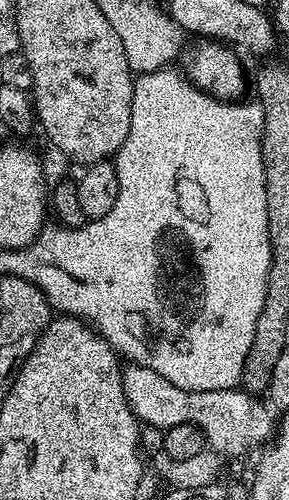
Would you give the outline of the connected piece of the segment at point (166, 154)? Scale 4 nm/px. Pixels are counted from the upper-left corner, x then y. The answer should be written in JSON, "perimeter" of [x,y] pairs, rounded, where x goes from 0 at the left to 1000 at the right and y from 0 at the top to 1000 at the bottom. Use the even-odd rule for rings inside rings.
{"perimeter":[[[592,134],[554,136],[540,144],[505,146],[498,150],[474,150],[467,154],[464,166],[457,170],[457,234],[450,236],[450,268],[436,268],[436,284],[429,290],[415,294],[415,302],[401,306],[394,314],[394,326],[401,332],[401,346],[408,348],[408,404],[394,404],[394,420],[381,420],[381,428],[367,428],[353,436],[339,436],[336,440],[304,440],[287,450],[270,456],[239,456],[221,458],[208,456],[197,464],[197,476],[228,490],[221,502],[208,500],[180,500],[173,496],[145,502],[145,504],[111,504],[125,500],[104,500],[87,506],[90,516],[104,524],[118,524],[118,528],[104,528],[93,536],[69,536],[62,550],[76,556],[90,556],[104,564],[118,564],[152,582],[159,588],[159,596],[166,598],[166,606],[180,610],[183,618],[197,626],[228,630],[228,632],[270,632],[287,636],[301,646],[315,648],[322,656],[332,658],[343,670],[356,672],[363,680],[374,682],[377,688],[388,690],[391,696],[401,698],[405,706],[419,714],[439,716],[446,722],[478,728],[502,728],[512,736],[533,738],[547,748],[561,748],[567,756],[581,762],[599,764],[609,772],[626,772],[644,780],[685,780],[696,784],[699,780],[761,780],[761,778],[789,778],[820,774],[834,766],[841,748],[844,748],[844,726],[851,724],[851,708],[865,708],[865,692],[879,684],[879,652],[893,652],[893,628],[907,628],[907,604],[920,604],[920,572],[927,570],[927,550],[934,548],[934,532],[941,530],[941,494],[934,492],[934,476],[927,474],[927,422],[920,420],[920,372],[913,370],[913,326],[907,324],[907,276],[913,274],[913,216],[893,204],[869,204],[872,208],[844,208],[848,204],[792,204],[785,200],[761,200],[747,192],[734,192],[723,184],[706,184],[692,176],[675,176],[664,170],[664,162],[651,158],[647,150],[633,142],[623,144],[595,144],[599,138]],[[581,500],[623,500],[623,508],[657,508],[664,516],[657,520],[671,520],[678,528],[685,528],[685,536],[692,536],[692,576],[554,576],[554,584],[567,584],[567,600],[581,600],[581,608],[595,608],[595,616],[609,616],[609,624],[651,624],[651,632],[664,632],[664,624],[678,624],[678,636],[671,636],[671,648],[657,652],[657,660],[651,660],[651,668],[644,668],[644,684],[616,684],[609,692],[595,692],[595,688],[526,688],[526,696],[512,692],[512,688],[498,688],[498,680],[567,680],[567,672],[554,672],[554,664],[471,664],[471,676],[457,676],[450,668],[436,672],[429,668],[429,676],[422,676],[422,656],[401,656],[401,624],[394,624],[394,596],[401,596],[401,588],[408,592],[429,592],[429,588],[457,588],[464,580],[491,580],[498,572],[505,576],[519,576],[519,572],[533,572],[540,568],[540,560],[547,560],[547,548],[554,548],[554,532],[561,532],[561,516],[567,516],[567,508],[581,508]]]}

